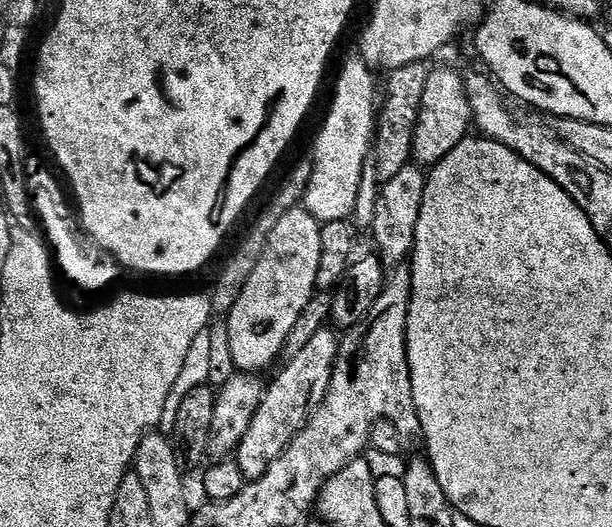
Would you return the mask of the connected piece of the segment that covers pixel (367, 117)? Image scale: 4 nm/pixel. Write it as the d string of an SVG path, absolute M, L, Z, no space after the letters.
M359 57L348 59L341 65L336 88L332 91L332 104L324 119L324 128L317 133L316 148L310 152L312 176L302 205L322 225L353 218L352 210L358 201L364 164L369 162L374 146L378 89L376 93L376 79L372 75L375 75L373 68Z

